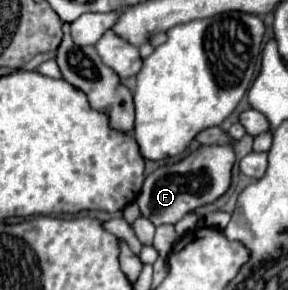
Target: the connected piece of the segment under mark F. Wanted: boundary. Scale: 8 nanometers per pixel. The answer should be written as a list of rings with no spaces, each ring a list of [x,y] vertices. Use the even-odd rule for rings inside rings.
[[[203,145],[185,159],[163,165],[155,169],[143,183],[143,189],[137,197],[141,215],[147,217],[155,227],[159,225],[175,225],[187,213],[217,201],[231,185],[231,171],[233,171],[235,155],[231,145]]]

